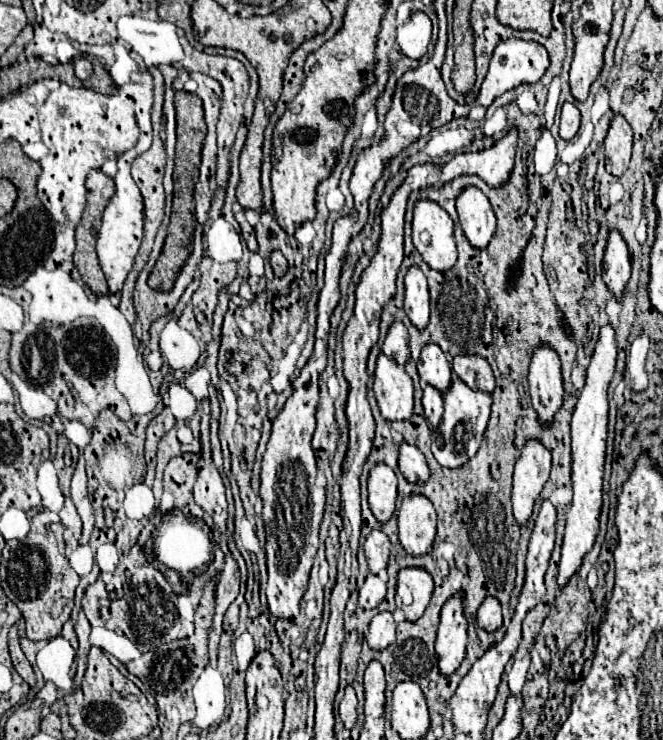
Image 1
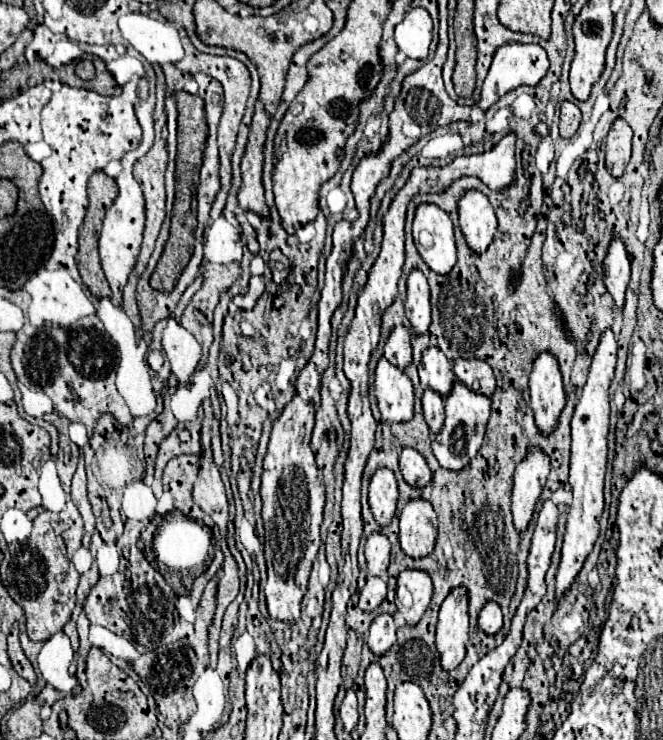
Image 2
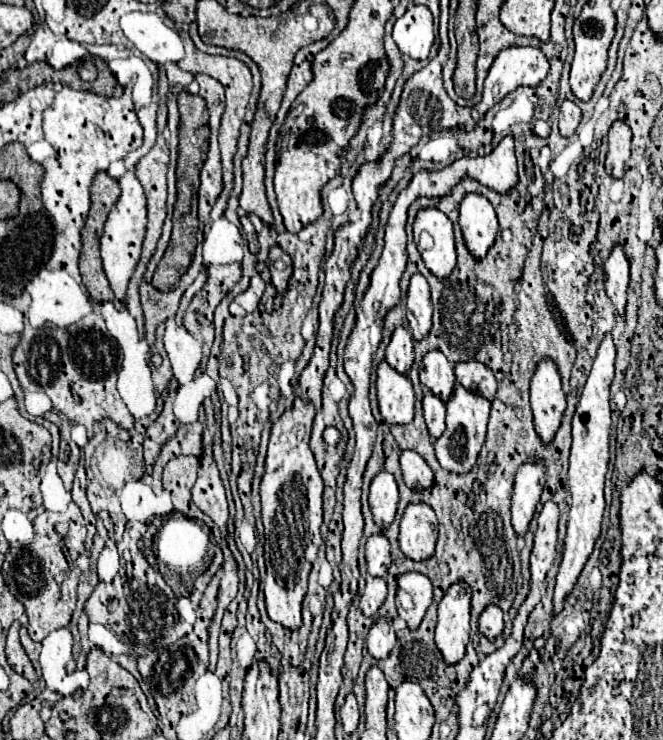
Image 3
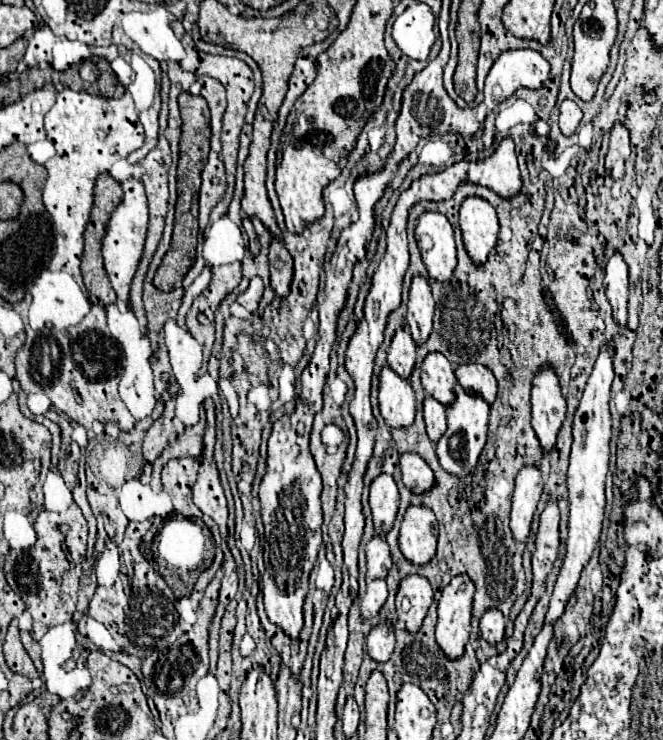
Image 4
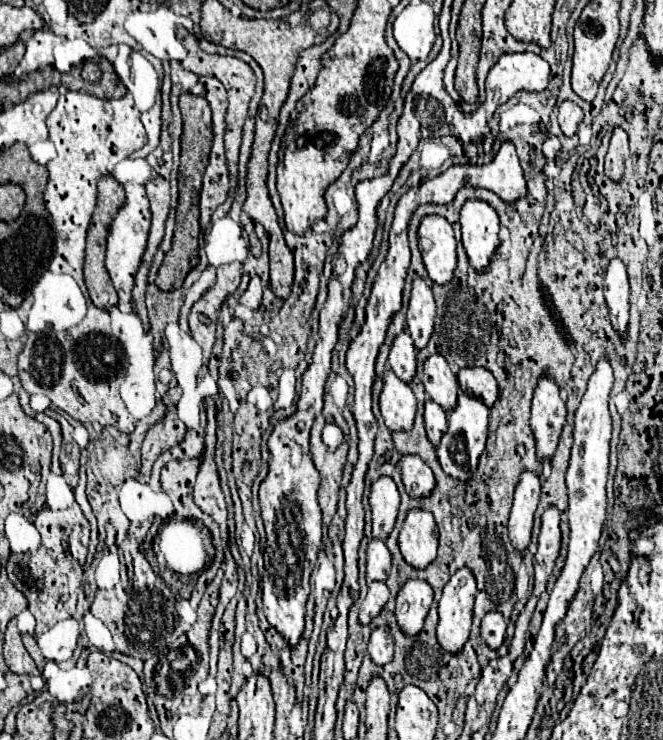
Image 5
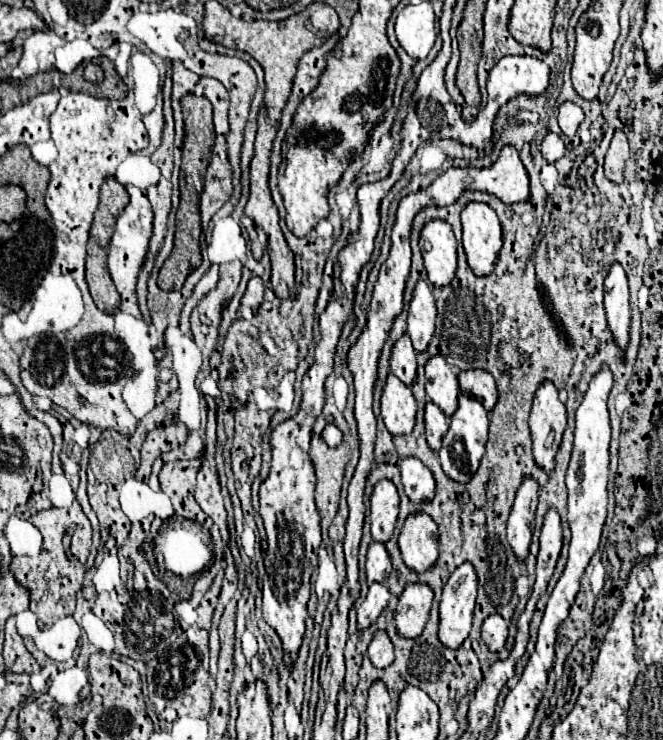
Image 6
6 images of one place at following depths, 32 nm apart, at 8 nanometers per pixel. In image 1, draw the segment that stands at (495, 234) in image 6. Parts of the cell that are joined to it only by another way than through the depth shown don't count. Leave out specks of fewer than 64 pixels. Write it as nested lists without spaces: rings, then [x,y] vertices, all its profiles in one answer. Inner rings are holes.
[[[470,186],[458,196],[456,208],[460,216],[460,226],[468,242],[478,250],[486,248],[496,230],[496,216],[492,212],[492,206],[488,204],[486,194]]]

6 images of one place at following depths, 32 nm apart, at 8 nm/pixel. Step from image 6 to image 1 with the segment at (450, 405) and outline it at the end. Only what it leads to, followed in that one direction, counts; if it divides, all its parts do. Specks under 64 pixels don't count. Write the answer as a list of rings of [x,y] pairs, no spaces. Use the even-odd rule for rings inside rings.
[[[436,344],[424,346],[418,362],[418,374],[420,380],[436,388],[438,392],[446,392],[448,384],[452,380],[452,364]]]

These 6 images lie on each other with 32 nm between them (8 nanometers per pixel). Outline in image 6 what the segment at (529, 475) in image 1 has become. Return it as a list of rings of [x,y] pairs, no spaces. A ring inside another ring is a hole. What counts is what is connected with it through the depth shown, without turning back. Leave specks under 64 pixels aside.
[[[524,478],[516,492],[516,500],[508,518],[508,544],[516,554],[516,560],[524,564],[530,554],[530,538],[534,530],[534,512],[538,504],[538,484],[532,478]]]

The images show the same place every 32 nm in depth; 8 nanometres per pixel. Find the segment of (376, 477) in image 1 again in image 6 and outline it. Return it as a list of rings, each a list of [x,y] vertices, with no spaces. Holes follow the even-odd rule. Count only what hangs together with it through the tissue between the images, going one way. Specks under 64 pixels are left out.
[[[380,480],[370,498],[370,526],[372,538],[386,544],[394,532],[398,518],[398,490],[390,480]]]

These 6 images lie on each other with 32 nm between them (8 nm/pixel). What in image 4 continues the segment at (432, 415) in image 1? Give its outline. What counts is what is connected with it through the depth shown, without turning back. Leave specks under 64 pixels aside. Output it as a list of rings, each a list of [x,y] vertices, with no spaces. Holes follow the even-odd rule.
[[[426,396],[424,400],[424,422],[426,422],[426,432],[432,442],[440,440],[440,436],[446,432],[446,408],[434,400],[432,396]]]

